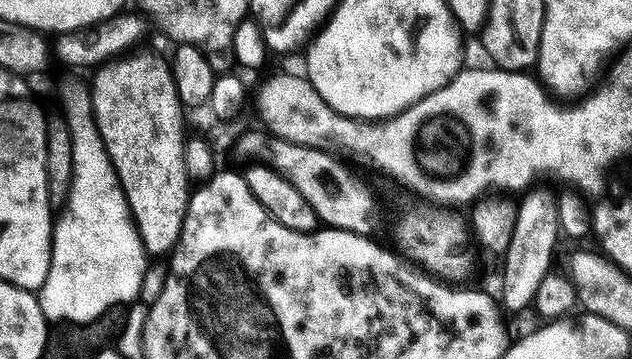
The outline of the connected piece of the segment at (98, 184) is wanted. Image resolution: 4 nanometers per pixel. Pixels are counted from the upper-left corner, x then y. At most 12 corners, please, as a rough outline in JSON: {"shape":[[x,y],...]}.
{"shape":[[94,116],[38,297],[49,323],[135,303],[150,258]]}

